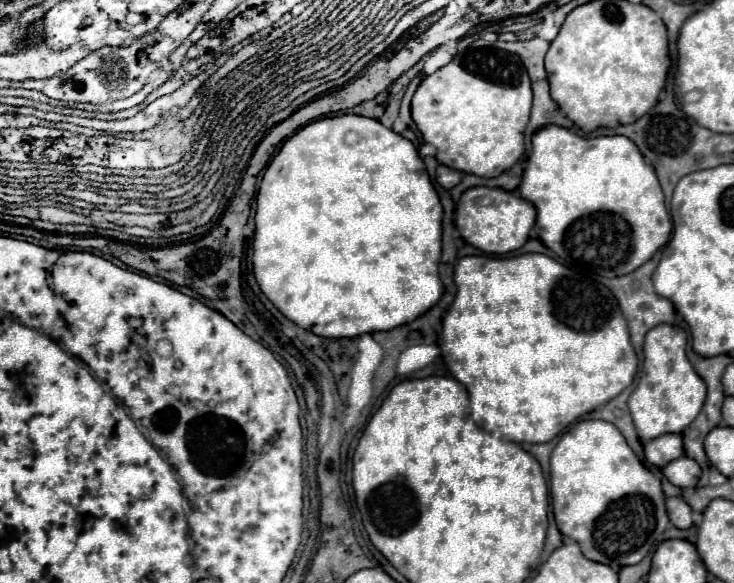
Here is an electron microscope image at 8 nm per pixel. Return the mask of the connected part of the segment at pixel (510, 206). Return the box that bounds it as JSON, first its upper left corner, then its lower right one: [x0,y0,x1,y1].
[456,186,536,256]

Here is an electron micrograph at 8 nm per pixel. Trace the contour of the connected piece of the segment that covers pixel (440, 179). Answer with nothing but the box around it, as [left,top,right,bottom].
[436,166,462,190]

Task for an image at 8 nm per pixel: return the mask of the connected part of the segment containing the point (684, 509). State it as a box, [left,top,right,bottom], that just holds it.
[666,498,692,528]

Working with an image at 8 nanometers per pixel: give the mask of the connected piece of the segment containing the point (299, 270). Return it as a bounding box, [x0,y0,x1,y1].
[254,114,444,338]

